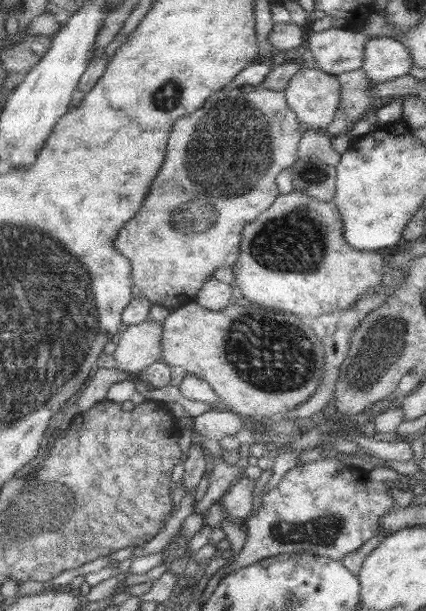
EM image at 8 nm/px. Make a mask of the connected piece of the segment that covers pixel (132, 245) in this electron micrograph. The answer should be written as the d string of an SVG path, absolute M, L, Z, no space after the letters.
M228 86L212 93L198 111L179 117L170 130L164 163L144 199L146 203L120 229L114 243L116 250L130 260L131 276L141 295L152 304L179 308L195 301L198 290L214 271L234 266L244 224L264 213L279 195L276 176L297 163L300 138L300 124L288 107L285 91L262 87L246 92Z

